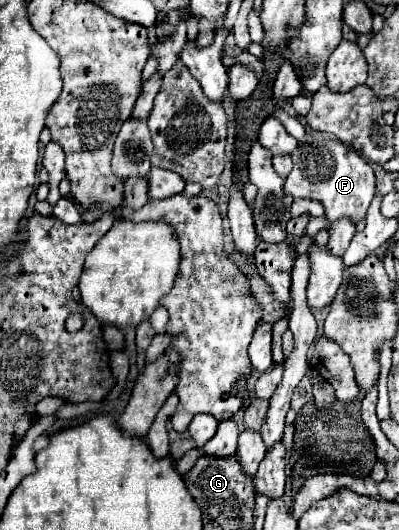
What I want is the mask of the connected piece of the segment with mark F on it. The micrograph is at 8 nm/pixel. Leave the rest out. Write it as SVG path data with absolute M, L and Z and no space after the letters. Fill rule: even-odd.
M323 136L299 142L299 148L291 156L293 170L285 182L287 194L291 194L293 198L319 200L329 222L339 218L351 218L353 222L357 222L365 218L367 208L375 196L375 174L371 164L361 154L357 154L351 146L341 144L339 140L329 140L327 136Z

